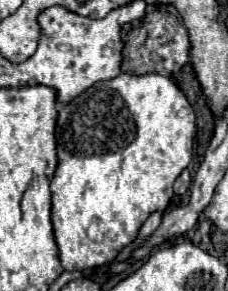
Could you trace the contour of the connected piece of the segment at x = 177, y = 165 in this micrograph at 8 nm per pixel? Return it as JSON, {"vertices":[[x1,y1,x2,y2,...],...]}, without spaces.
{"vertices":[[121,73,115,79,95,83,59,109,55,127,59,165,51,179,51,221,65,271,83,271,115,259,137,237,139,227,151,213,167,209,173,197,173,183,191,161,193,137,193,107,175,81,159,73]]}

